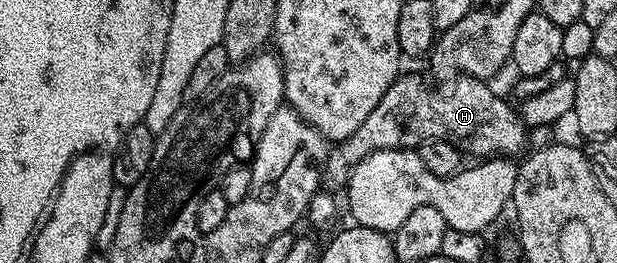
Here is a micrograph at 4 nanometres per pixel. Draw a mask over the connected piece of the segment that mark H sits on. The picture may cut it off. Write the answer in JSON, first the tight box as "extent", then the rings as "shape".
{"extent":[322,75,528,191],"shape":[[[399,75],[358,130],[327,152],[322,185],[330,191],[345,190],[353,169],[366,156],[385,149],[413,150],[427,137],[443,137],[463,154],[470,156],[471,153],[474,159],[513,158],[514,153],[527,148],[528,128],[514,105],[510,106],[500,94],[493,93],[483,78],[462,75],[455,81],[458,82],[454,89],[442,94],[433,93],[418,77]]]}

